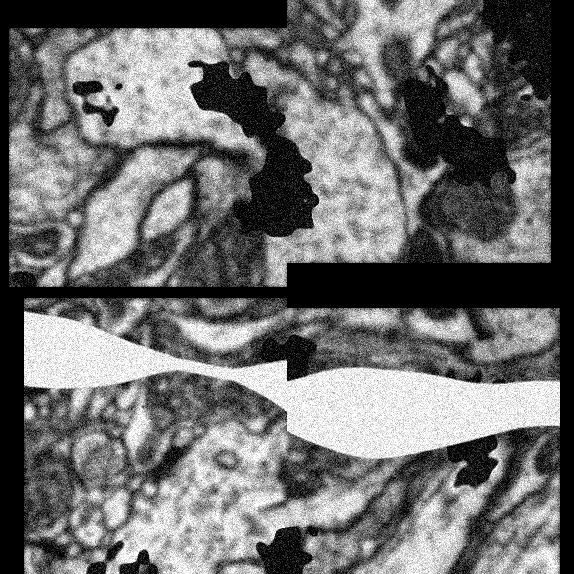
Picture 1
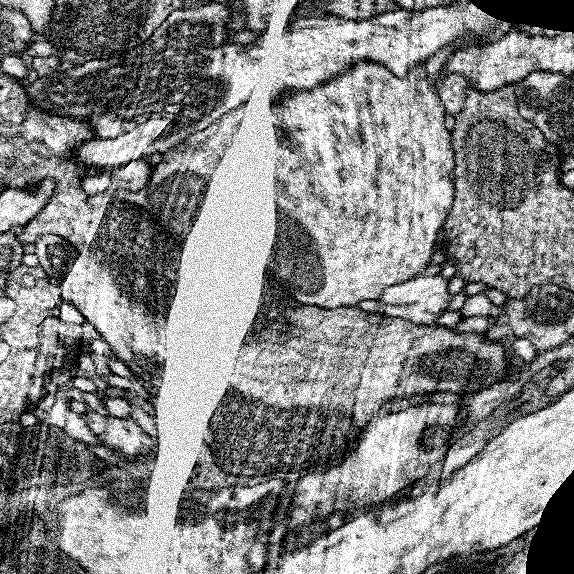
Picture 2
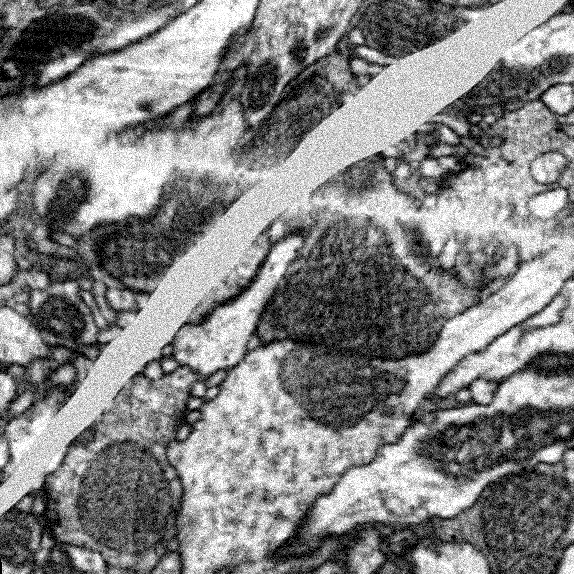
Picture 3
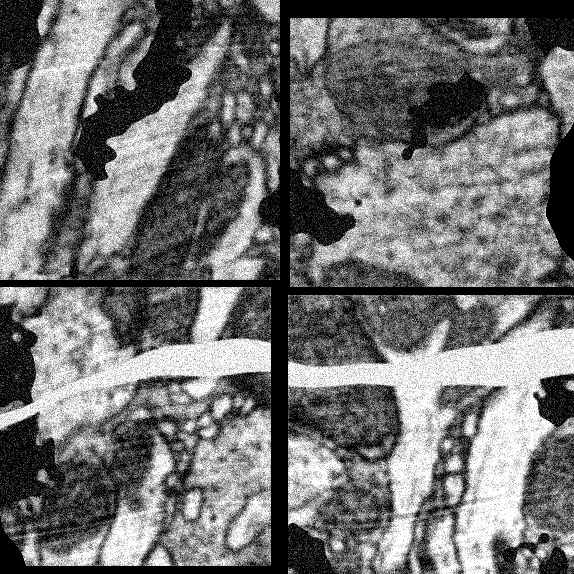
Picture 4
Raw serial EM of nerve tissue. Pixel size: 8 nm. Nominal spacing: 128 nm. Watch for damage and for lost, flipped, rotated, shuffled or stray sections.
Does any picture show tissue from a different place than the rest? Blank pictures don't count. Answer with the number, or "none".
none

